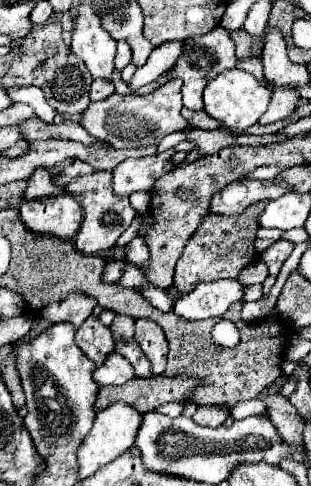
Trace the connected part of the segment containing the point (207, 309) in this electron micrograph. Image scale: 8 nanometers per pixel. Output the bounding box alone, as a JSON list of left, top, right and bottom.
[173,280,243,320]

